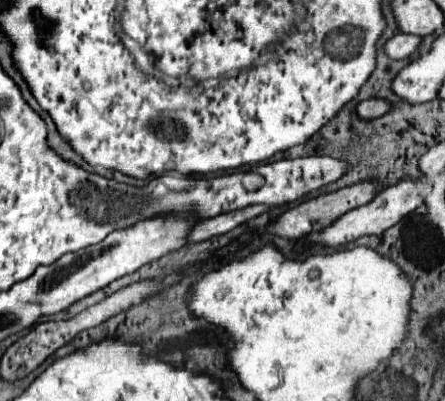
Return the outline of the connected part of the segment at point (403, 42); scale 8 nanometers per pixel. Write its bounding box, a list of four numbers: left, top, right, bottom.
[384,33,422,59]

